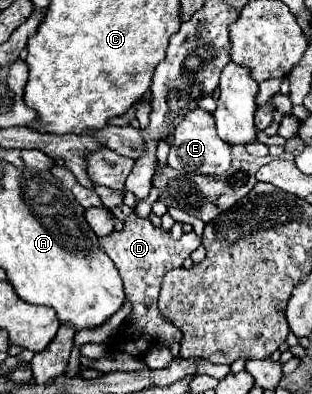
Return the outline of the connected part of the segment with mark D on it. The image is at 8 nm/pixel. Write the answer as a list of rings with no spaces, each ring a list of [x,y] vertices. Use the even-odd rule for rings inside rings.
[[[130,213],[124,219],[124,229],[122,231],[114,231],[114,233],[102,237],[98,243],[100,243],[102,251],[106,251],[106,255],[118,267],[122,283],[124,283],[126,301],[132,303],[132,311],[130,311],[130,315],[124,321],[124,325],[128,325],[124,329],[131,336],[122,339],[121,337],[115,337],[113,350],[138,357],[144,355],[145,352],[147,353],[149,348],[170,347],[174,341],[180,343],[180,339],[182,339],[180,329],[160,315],[156,299],[158,299],[162,277],[166,275],[166,271],[170,271],[174,267],[182,267],[184,259],[194,249],[198,249],[202,239],[194,231],[184,233],[180,239],[172,239],[166,229],[154,227],[148,217],[138,217],[136,213]],[[141,339],[146,339],[144,340],[144,345],[141,345],[141,342],[143,342]]]

